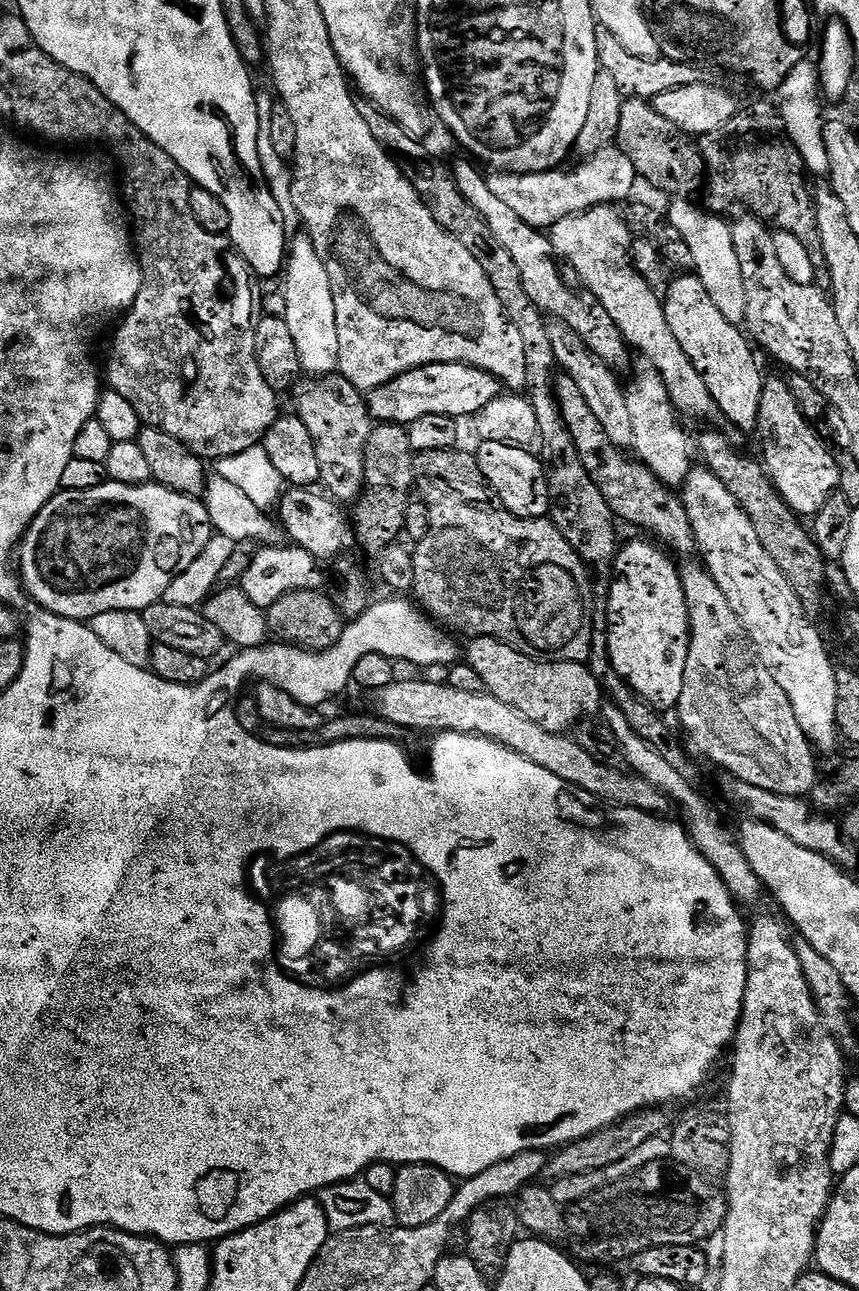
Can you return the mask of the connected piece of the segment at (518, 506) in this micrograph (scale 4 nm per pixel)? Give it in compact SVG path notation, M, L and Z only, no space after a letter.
M483 442L475 456L484 475L484 483L496 491L501 505L524 520L539 520L550 512L548 483L544 477L544 466L539 455L528 453L527 447L516 448L502 442Z

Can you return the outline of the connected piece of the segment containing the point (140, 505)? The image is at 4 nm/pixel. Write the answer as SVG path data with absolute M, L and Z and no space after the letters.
M105 482L94 486L94 490L70 490L69 492L61 490L50 498L50 502L46 502L46 506L42 506L42 510L38 510L31 526L24 531L24 537L21 538L18 545L18 575L25 593L31 599L33 596L36 599L33 601L39 607L62 618L90 622L98 614L106 614L110 610L143 613L145 608L163 601L166 586L170 586L170 582L174 582L176 575L182 570L186 570L186 566L190 566L190 562L194 562L194 558L198 558L198 554L202 554L202 550L206 550L206 542L210 542L212 535L214 535L214 529L210 522L207 503L203 499L183 496L182 493L176 493L174 490L155 482L147 484Z

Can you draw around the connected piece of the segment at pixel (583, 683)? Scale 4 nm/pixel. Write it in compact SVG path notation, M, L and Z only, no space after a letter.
M489 636L469 639L467 644L466 662L478 670L478 678L482 678L485 689L494 698L502 698L502 702L518 706L518 710L522 710L526 718L538 722L542 730L567 733L575 729L581 720L595 717L601 711L600 683L585 665L545 662Z

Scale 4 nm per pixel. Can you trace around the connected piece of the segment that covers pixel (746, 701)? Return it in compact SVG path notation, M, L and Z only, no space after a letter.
M684 562L679 570L690 618L679 727L688 731L691 747L724 768L720 770L727 775L774 794L807 797L818 783L817 753L802 726L798 726L786 690L766 670L738 614L730 610L726 594L703 563Z

